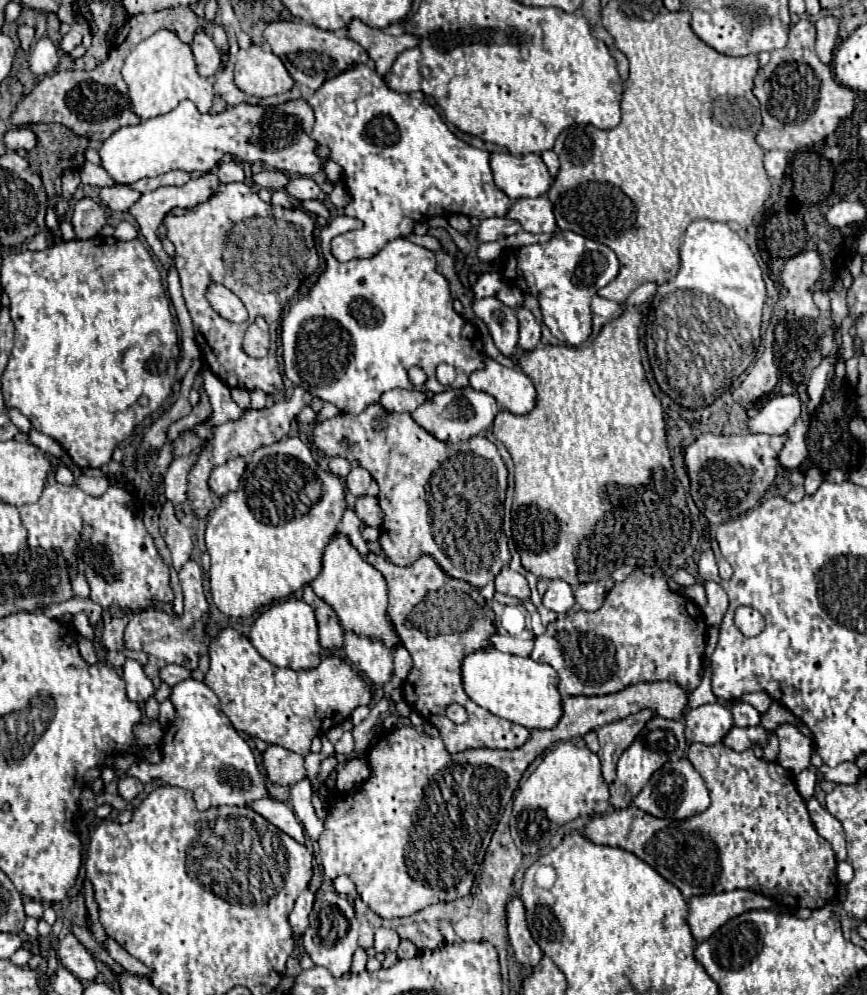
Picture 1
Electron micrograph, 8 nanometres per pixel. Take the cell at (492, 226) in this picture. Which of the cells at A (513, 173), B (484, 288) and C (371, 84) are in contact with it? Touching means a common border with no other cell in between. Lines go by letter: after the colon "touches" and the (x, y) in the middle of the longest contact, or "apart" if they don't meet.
A: apart
B: apart
C: touches (493, 216)

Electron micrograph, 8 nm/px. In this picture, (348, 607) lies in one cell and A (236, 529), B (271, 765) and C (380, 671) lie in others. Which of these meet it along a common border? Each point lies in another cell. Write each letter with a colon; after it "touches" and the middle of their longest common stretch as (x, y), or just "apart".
A: touches (328, 544)
B: apart
C: touches (370, 639)

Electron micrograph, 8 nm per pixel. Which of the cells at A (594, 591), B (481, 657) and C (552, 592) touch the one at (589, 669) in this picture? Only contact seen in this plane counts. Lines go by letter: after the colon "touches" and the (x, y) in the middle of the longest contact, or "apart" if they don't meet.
A: touches (595, 609)
B: touches (554, 669)
C: touches (566, 612)

